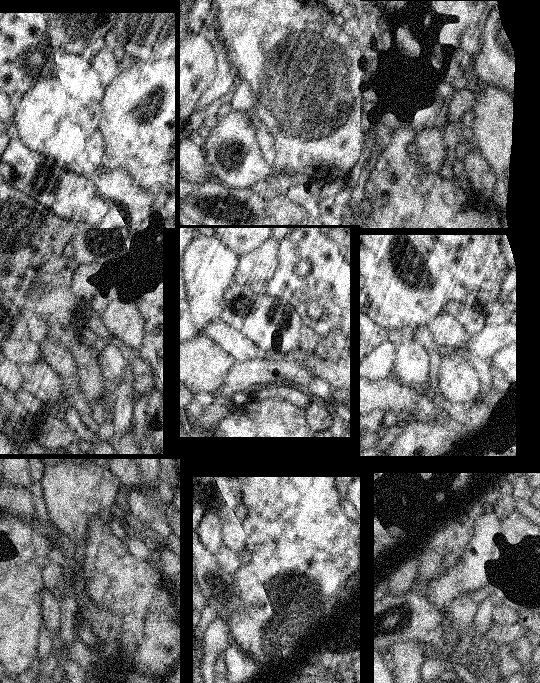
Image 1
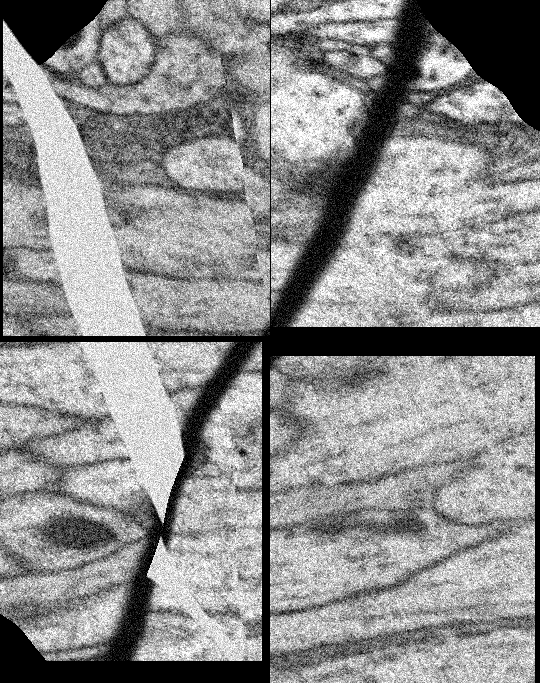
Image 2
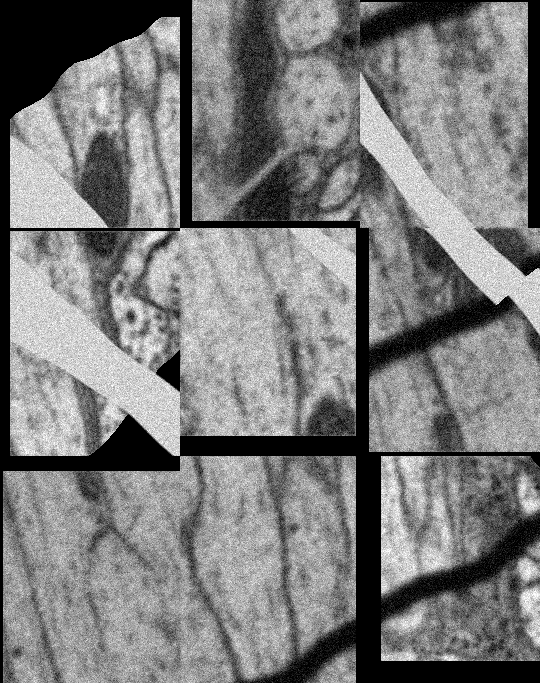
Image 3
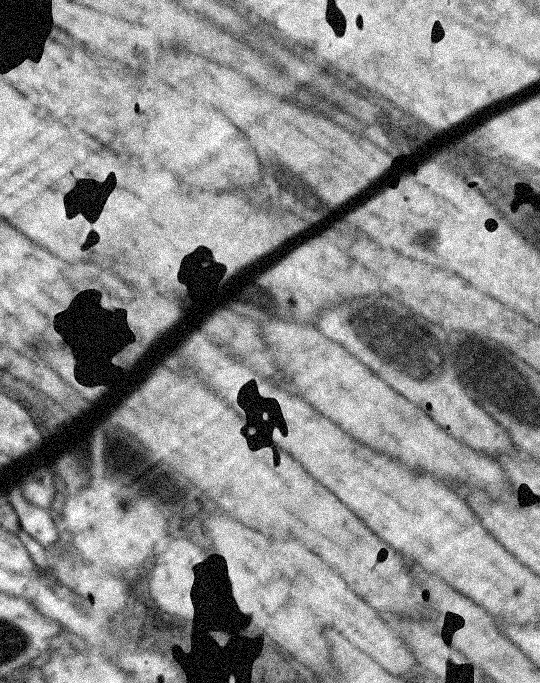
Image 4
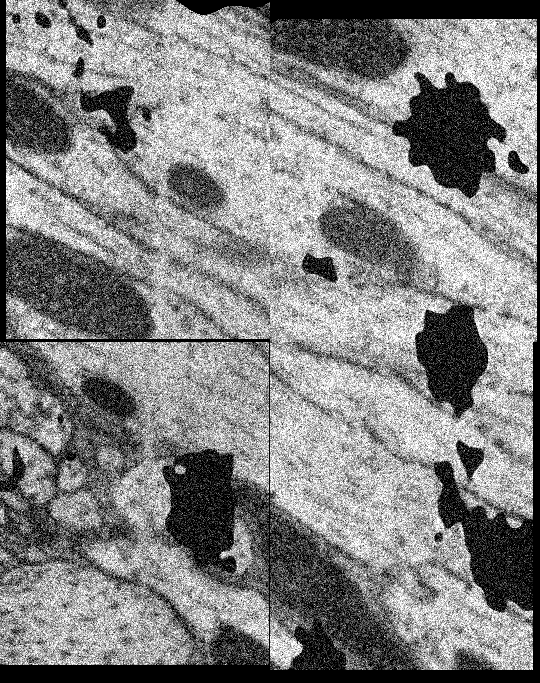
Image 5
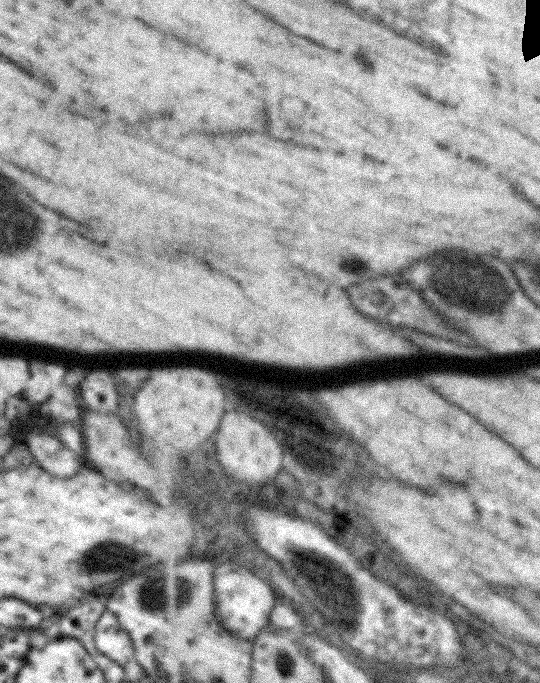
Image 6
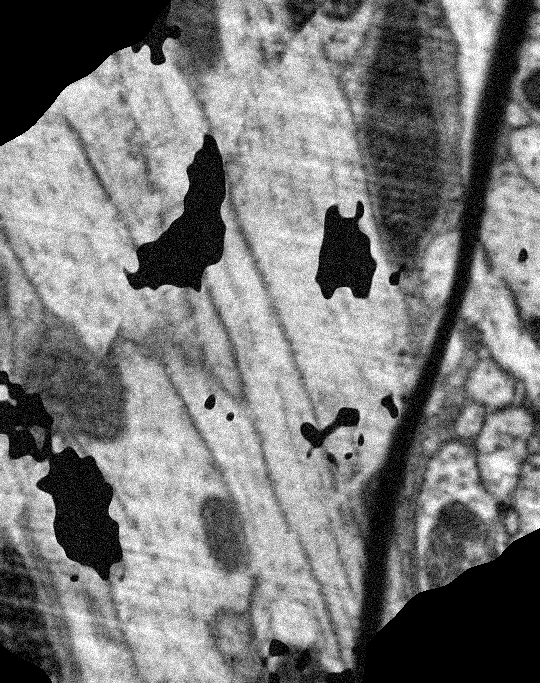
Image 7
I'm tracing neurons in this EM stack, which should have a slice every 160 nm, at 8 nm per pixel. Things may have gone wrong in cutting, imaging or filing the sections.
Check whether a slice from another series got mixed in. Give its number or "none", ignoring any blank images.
1

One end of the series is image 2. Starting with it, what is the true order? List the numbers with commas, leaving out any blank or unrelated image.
2, 4, 3, 6, 5, 7

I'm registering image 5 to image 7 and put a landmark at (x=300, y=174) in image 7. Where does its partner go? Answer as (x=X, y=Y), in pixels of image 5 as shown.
(x=382, y=501)

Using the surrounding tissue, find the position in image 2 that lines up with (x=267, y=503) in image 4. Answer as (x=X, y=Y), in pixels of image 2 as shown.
(x=204, y=285)

